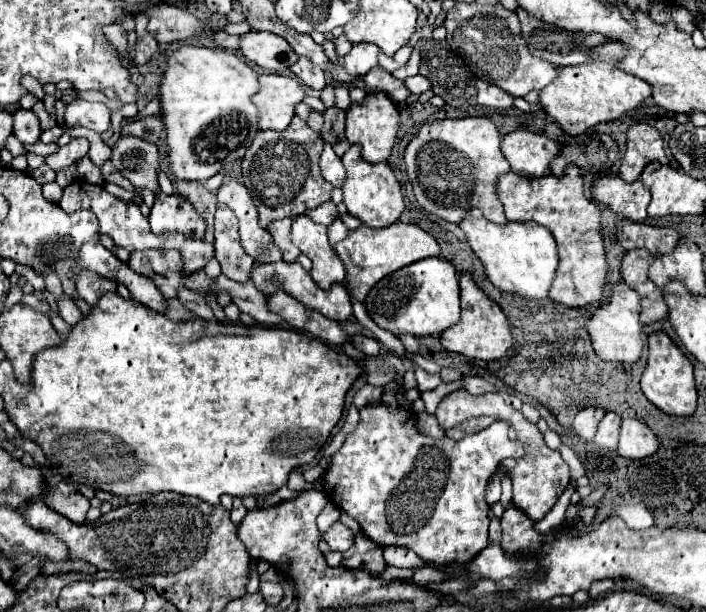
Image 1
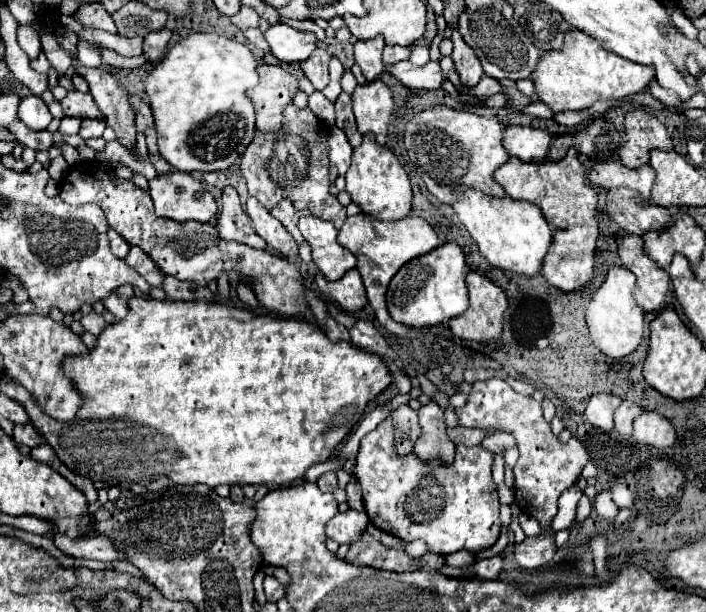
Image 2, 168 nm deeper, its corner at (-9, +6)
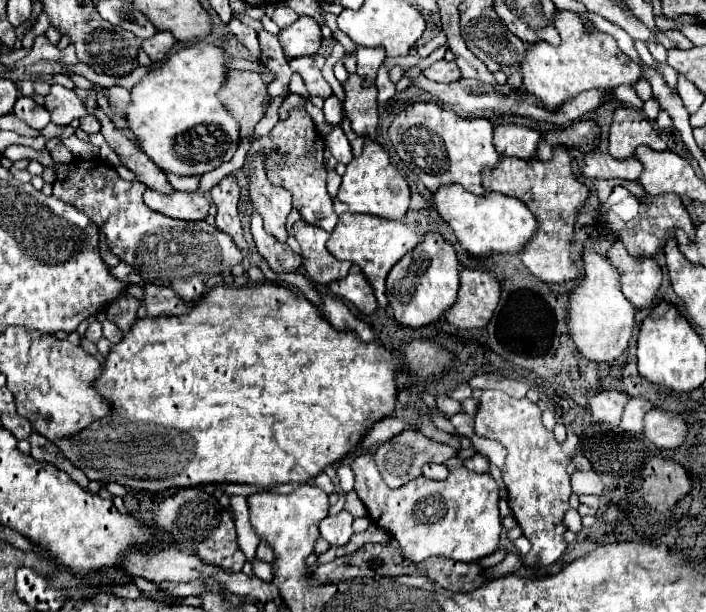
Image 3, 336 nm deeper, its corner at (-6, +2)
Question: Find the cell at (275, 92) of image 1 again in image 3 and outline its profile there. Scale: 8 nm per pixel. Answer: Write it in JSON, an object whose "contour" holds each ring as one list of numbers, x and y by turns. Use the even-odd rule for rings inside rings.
{"contour":[[232,71,228,89,220,91,222,105,228,105,230,113,240,121,240,135,250,137,256,123,264,117,266,85,260,73,254,71]]}

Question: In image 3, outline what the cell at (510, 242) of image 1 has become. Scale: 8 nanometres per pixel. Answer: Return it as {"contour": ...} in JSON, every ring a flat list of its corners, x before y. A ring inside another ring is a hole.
{"contour":[[446,185,436,191,434,205,440,217,454,229,462,247,474,257,494,257,494,253,520,257,528,241,532,241,536,235,536,217,520,199,510,195,488,193,484,197,478,197,474,193,468,193,460,185]]}

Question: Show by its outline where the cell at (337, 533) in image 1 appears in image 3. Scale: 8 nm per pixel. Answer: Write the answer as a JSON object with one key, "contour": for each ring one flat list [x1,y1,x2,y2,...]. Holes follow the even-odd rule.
{"contour":[[340,511,334,517,326,517,320,523,320,537,326,539,330,545,346,545,354,535,352,523,354,517,348,511]]}

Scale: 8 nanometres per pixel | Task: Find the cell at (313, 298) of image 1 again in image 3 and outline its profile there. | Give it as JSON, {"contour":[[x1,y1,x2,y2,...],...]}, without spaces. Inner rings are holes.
{"contour":[[356,265,350,267,350,273,344,279,332,281,328,289,342,301,354,305,362,315,370,315,378,307,372,287,368,285,368,281,364,281,364,275,360,273,360,269,356,269]]}

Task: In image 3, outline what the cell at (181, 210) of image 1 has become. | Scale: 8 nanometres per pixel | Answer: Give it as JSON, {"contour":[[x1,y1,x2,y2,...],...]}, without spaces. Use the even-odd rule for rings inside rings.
{"contour":[[146,189,144,203,172,219,184,219,184,221,198,221,206,219,210,203,204,195,188,193,188,191,172,191,172,193,160,193,156,189]]}

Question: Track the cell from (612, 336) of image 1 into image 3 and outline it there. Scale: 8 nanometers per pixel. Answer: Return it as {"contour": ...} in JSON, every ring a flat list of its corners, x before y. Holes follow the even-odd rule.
{"contour":[[584,251,584,279,578,281,570,295,570,319,568,331,584,357,592,361,614,361,618,359,632,337,634,331,634,313,636,309,626,301,620,287,620,273,612,267,612,263,594,253]]}

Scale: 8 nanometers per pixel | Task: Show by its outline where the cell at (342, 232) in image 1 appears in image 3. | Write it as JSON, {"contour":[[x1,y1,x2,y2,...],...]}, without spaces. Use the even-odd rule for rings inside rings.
{"contour":[[292,109,292,111,288,113,288,119,286,119,286,121,278,121,276,127,274,127,266,137,256,137,256,139,252,139,248,157,246,157,244,167,242,167,242,173,246,175,246,179,250,179,248,173,252,171,252,165,250,165,248,159,250,159,252,153,258,153,258,151,262,151,264,157,266,157,264,169,266,169,268,181,270,181,272,185,280,185,280,187,284,187,284,189,288,189,288,191,292,193,292,197,294,197,294,209,298,209,298,213,302,215,302,219,304,219,306,223,316,225,316,227,322,227,324,231,330,233,330,231,336,227,336,223,338,223,338,215,334,213,332,199,330,199,330,195,328,195,328,191,326,191,326,169,324,169,324,161,322,161,324,139,322,139,320,133,316,131,316,127,314,127,310,115,308,115,304,109]]}

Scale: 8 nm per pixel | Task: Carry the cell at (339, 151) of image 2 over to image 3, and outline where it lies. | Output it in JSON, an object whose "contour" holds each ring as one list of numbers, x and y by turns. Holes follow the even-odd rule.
{"contour":[[334,127,334,129,330,131,330,135,326,137,326,141,328,141,328,147,330,147,332,155,334,155,340,163,348,165,350,159,352,159,352,149,350,149,350,143,348,143,346,135,342,133,342,129,340,129,340,127]]}

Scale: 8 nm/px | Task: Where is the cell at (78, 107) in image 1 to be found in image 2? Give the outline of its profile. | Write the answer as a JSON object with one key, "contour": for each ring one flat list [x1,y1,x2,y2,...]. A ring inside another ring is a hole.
{"contour":[[69,91,63,99,61,99,61,107,63,113,67,117,93,117,93,119,101,119,101,111,97,109,91,93,81,93,81,91]]}

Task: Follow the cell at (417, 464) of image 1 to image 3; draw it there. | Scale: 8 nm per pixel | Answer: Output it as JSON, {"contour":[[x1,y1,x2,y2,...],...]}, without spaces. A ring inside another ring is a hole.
{"contour":[[366,451,358,455,352,463,352,469,356,473,354,489,358,497,362,499,362,503,366,505,370,521,376,527,384,529,386,533,390,533,400,543,400,547,404,549,410,561,424,561,432,555,442,555,442,557,450,557,456,561,472,563,498,549,498,541,502,533,500,515,498,515,500,497,498,497,498,485,490,473,474,473,462,465,462,467,450,469,450,475,446,481,432,481,426,477,416,477,408,481,406,485,402,485,400,489,390,489,378,473,374,453]]}

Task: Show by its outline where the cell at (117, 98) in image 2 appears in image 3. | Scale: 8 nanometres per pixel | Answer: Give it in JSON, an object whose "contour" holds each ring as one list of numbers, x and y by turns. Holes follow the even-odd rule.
{"contour":[[96,105,92,115,102,123,102,135,106,139,106,143,110,145,112,151,116,151,116,155,120,157,122,165,128,167,136,179,140,183,144,183,146,187,150,189,156,189,156,191,162,191,162,193,170,193,172,191,172,185,168,183,164,171,158,169,158,165,154,165,146,153,142,149,136,147,136,143,132,139,128,139,126,135,122,135,120,129,116,129,116,125,112,123,112,119,106,115,106,111]]}

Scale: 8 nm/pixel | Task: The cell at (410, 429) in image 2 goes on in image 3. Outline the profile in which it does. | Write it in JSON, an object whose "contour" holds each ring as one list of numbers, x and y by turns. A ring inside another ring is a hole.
{"contour":[[404,431,404,433,392,437,390,441,382,443,376,449,376,465,378,465,378,471,380,471,382,479,392,489,398,489,400,485,416,479,420,475,420,467,424,463,444,463,446,459,456,457,456,455,458,455,458,449,454,449,454,447,450,447,446,443,438,443,434,439,428,439,420,431]]}

